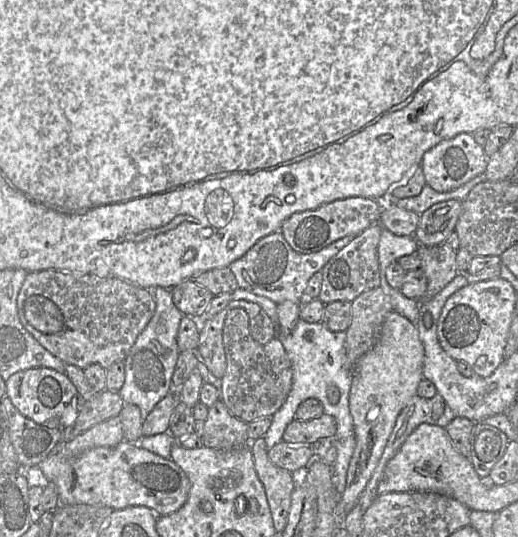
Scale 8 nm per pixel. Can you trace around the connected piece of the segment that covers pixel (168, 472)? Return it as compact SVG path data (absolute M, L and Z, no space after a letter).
M126 440L115 446L91 448L77 456L52 452L38 468L46 481L57 486L60 504L99 505L114 510L146 506L157 516L183 506L191 486L185 472L171 458L163 458Z

